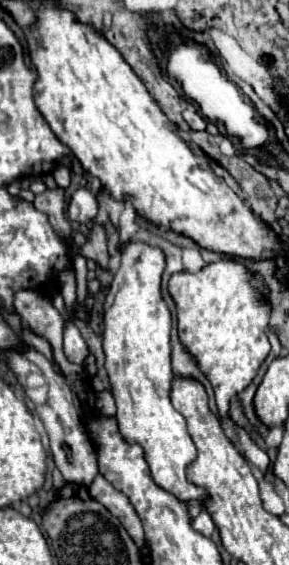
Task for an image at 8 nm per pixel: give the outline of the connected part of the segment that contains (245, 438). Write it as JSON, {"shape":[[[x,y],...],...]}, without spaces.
{"shape":[[[235,427],[235,429],[237,429],[237,437],[239,437],[241,445],[245,447],[245,453],[247,453],[247,457],[251,459],[251,463],[255,463],[261,471],[265,471],[267,465],[269,465],[269,457],[267,457],[267,453],[265,453],[263,449],[259,449],[243,429],[239,429],[239,427]]]}

